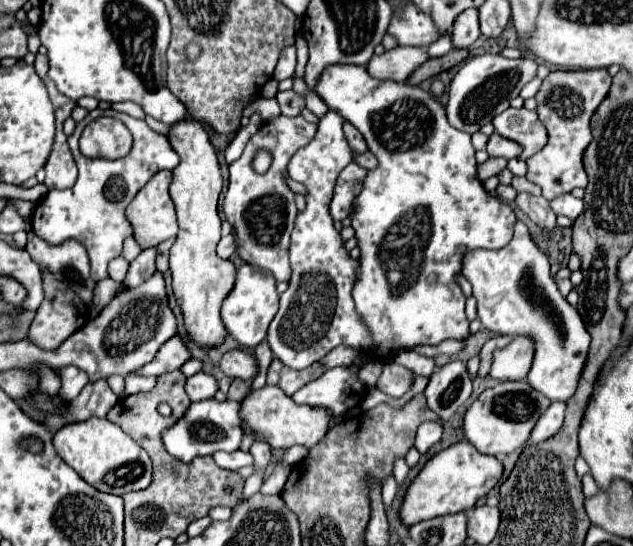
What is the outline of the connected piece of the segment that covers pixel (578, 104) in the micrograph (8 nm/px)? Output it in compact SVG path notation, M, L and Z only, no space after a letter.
M557 70L551 72L545 80L541 90L537 92L537 114L539 120L547 126L549 144L527 160L527 178L541 186L543 196L553 200L561 194L569 194L573 188L587 186L587 174L581 164L581 156L591 140L589 120L601 100L607 96L611 86L611 76L607 70Z

